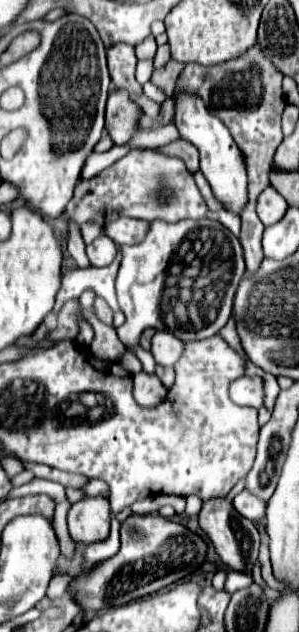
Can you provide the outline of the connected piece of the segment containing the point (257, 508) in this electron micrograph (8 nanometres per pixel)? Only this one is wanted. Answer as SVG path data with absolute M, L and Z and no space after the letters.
M240 491L240 493L234 497L232 505L234 505L234 509L236 509L242 517L246 517L246 519L250 519L250 521L264 519L266 503L264 503L262 499L258 499L256 495L252 495L252 493Z

